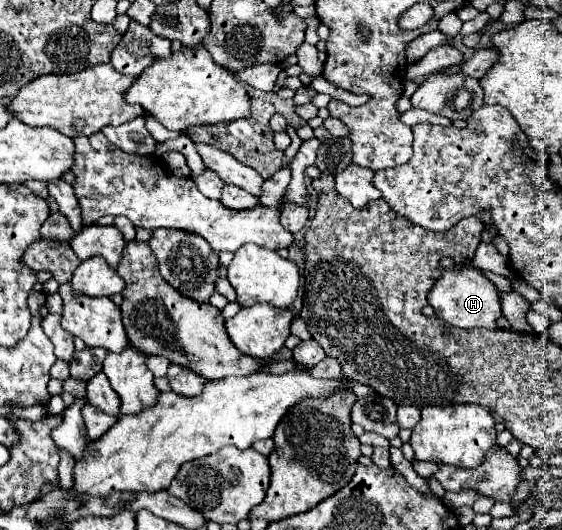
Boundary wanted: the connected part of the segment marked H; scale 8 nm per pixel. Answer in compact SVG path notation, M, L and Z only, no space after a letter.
M471 261L457 265L461 271L449 271L441 267L441 277L429 293L429 305L435 309L435 315L445 323L459 329L495 329L495 321L501 317L501 303L497 301L497 287L471 265Z

